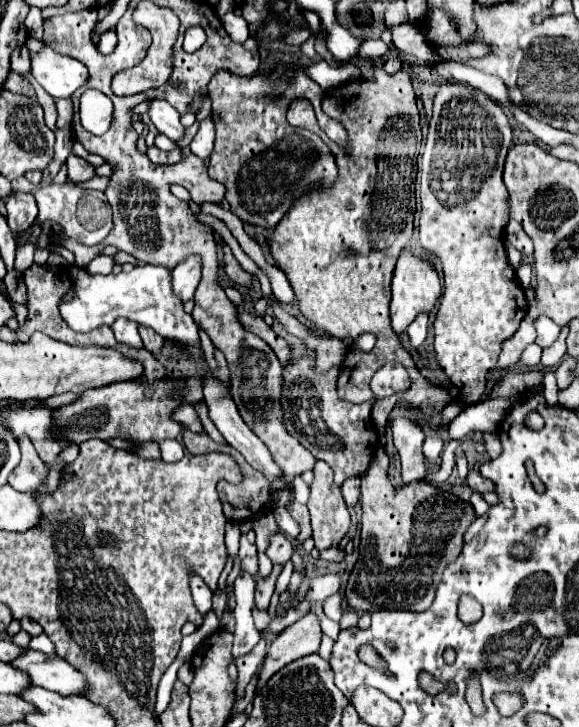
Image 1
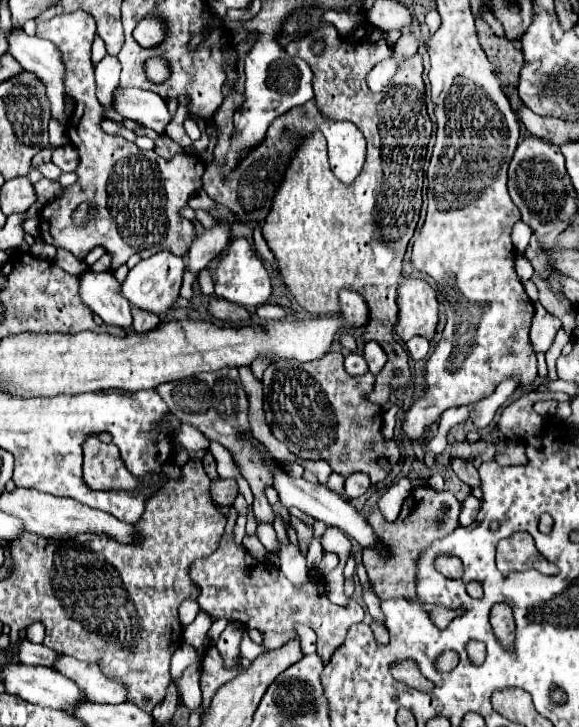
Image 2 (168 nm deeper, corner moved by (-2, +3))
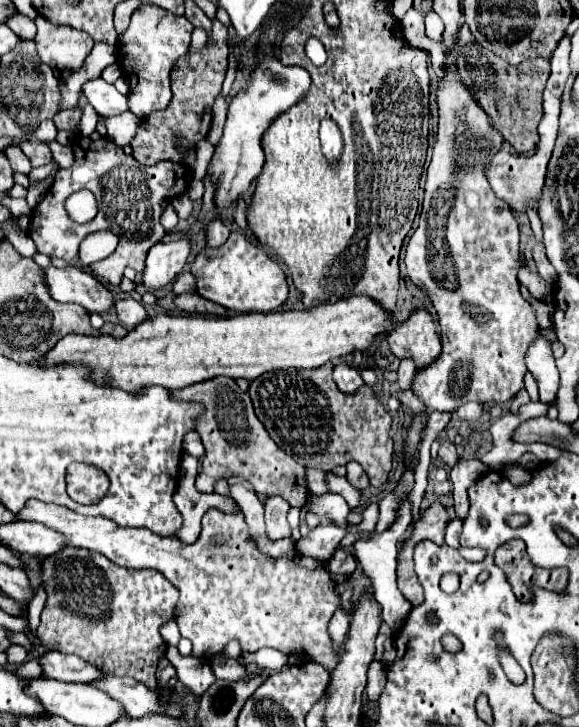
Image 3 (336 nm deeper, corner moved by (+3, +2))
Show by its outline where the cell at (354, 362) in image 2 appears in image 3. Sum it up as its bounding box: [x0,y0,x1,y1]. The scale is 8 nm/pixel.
[333,364,363,394]

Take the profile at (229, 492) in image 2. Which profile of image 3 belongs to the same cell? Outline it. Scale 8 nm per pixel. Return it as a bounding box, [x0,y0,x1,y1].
[173,378,309,506]

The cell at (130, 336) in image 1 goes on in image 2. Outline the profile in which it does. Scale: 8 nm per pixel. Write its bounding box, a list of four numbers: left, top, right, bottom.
[80,271,132,329]

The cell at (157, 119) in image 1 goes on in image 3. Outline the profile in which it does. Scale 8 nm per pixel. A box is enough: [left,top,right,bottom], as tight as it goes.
[81,78,129,116]

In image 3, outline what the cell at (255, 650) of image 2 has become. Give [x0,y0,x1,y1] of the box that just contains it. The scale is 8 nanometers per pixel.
[239,648,287,672]

